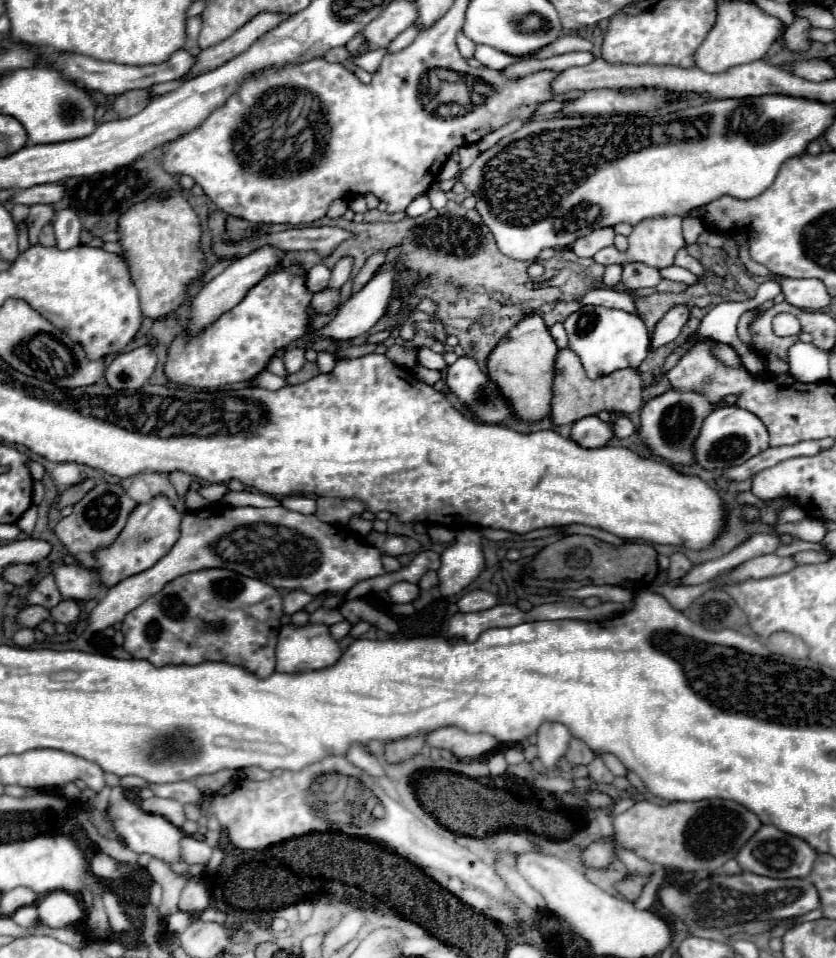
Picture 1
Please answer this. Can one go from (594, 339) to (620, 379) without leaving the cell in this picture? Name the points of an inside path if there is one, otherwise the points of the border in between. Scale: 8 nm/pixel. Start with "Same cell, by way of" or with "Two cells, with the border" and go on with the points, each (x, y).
Two cells, with the border (568, 347), (579, 356), (587, 376), (592, 379), (612, 374), (615, 370), (622, 370), (623, 368), (638, 368)

